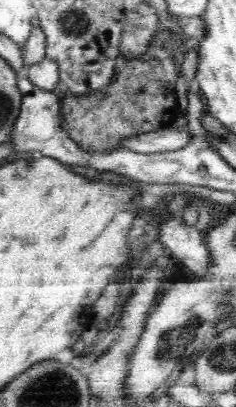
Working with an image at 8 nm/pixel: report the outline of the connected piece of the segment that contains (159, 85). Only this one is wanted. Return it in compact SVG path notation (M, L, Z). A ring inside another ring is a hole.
M190 38L178 49L149 46L140 58L126 59L120 53L108 86L88 95L66 93L62 99L62 119L66 121L64 125L69 137L81 151L104 152L124 149L124 140L156 132L158 127L164 127L164 123L179 125L181 113L180 99L176 99L176 80L184 55L198 45L199 40Z

